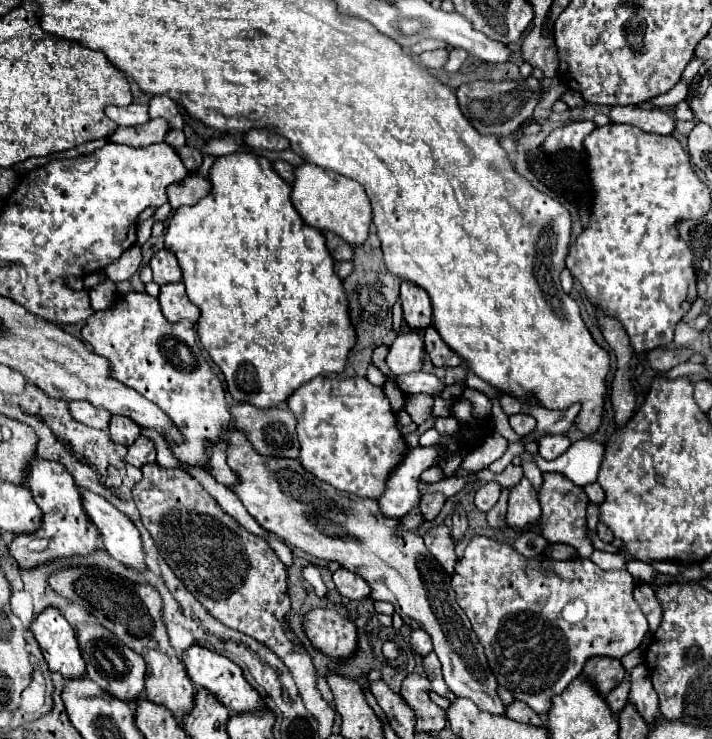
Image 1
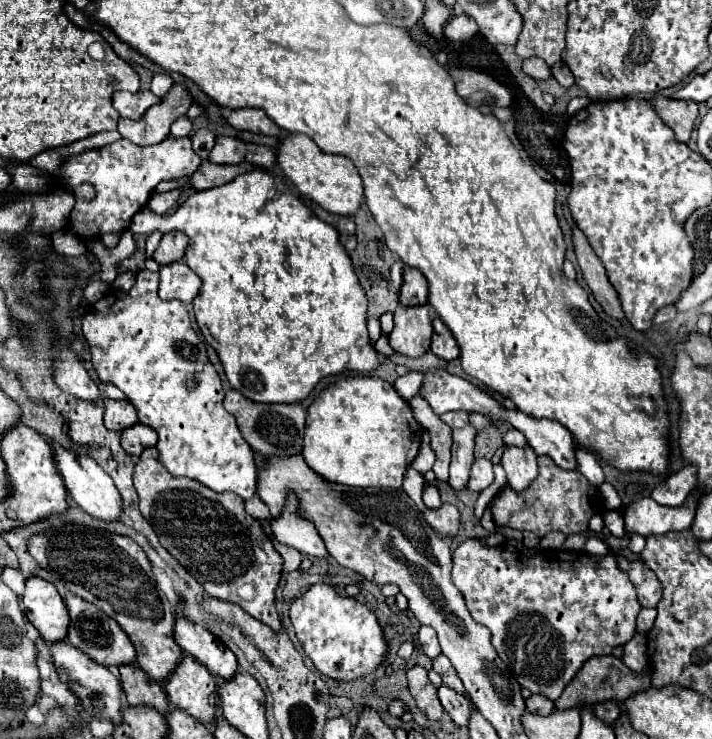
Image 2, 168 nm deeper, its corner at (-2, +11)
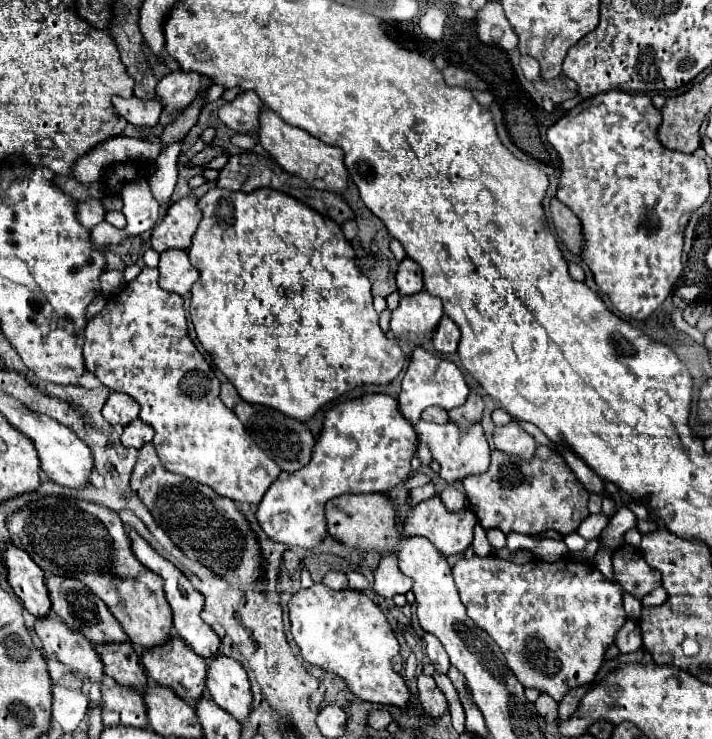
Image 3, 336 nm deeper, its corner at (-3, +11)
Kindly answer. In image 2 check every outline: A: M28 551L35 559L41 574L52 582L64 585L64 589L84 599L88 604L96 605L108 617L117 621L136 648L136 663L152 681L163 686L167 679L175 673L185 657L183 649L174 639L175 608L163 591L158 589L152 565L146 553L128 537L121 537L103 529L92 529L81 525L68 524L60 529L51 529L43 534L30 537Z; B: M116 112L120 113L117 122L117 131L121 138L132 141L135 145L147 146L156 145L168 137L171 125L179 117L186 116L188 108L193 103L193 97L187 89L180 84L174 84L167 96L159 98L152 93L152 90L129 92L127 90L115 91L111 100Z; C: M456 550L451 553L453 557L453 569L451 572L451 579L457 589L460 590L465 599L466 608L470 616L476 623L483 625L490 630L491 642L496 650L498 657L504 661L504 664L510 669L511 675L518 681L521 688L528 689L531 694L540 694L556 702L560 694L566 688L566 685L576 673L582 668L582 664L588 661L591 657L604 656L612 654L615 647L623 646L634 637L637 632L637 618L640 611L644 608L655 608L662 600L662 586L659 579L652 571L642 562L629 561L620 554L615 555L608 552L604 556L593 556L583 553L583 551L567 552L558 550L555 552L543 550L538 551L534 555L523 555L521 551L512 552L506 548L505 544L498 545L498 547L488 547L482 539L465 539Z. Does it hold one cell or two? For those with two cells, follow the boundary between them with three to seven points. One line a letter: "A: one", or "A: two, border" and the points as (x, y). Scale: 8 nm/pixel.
A: one
B: two, border (161, 98), (137, 119), (121, 117)
C: two, border (616, 555), (618, 565), (627, 574), (636, 591), (637, 600), (643, 607)

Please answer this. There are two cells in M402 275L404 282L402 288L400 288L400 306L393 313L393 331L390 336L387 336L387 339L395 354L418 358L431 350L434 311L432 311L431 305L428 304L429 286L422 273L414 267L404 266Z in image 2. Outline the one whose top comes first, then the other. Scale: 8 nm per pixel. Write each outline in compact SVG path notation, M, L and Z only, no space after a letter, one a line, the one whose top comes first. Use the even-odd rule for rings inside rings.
M404 266L402 275L404 282L400 288L399 304L407 307L428 304L429 286L422 273L414 267Z
M431 305L398 306L393 313L393 331L387 336L395 354L418 358L431 350L433 335Z

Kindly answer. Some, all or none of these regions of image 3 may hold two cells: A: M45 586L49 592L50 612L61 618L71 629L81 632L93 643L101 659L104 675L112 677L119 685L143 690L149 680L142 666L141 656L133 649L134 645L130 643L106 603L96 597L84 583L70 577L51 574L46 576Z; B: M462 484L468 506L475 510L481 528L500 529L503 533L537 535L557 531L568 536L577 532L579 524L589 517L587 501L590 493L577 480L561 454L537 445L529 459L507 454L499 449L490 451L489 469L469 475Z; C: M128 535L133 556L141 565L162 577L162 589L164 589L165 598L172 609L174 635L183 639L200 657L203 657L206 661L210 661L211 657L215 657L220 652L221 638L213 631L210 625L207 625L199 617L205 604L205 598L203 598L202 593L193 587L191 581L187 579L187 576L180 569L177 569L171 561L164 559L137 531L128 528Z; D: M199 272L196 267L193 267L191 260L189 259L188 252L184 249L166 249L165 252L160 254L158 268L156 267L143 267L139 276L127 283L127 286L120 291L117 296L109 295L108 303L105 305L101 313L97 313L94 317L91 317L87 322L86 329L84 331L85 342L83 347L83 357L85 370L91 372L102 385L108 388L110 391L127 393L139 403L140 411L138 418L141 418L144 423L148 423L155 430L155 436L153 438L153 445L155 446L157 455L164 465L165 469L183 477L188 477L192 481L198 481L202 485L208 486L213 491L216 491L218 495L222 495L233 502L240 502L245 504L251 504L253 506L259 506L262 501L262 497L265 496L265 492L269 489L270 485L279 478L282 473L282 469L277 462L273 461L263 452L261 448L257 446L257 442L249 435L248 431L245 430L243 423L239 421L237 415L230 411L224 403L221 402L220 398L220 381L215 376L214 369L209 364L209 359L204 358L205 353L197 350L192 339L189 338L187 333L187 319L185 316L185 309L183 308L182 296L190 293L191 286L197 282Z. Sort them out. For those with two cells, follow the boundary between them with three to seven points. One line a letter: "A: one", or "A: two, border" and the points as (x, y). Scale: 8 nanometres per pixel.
A: two, border (127, 640), (97, 643), (94, 645)
B: one
C: one
D: two, border (158, 268), (158, 284), (162, 288), (176, 292), (181, 296)

